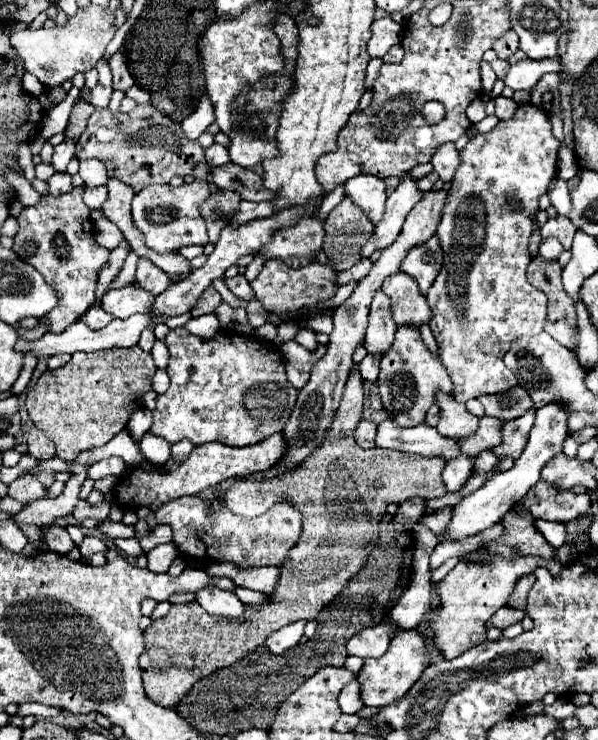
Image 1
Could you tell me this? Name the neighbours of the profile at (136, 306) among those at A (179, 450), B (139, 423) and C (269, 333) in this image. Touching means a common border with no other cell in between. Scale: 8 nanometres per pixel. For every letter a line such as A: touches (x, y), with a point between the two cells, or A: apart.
A: apart
B: apart
C: apart

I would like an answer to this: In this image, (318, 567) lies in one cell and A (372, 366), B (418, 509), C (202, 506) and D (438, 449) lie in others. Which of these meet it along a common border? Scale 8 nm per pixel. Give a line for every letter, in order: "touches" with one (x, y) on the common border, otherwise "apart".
A: touches (360, 373)
B: touches (413, 498)
C: touches (266, 511)
D: touches (411, 453)

